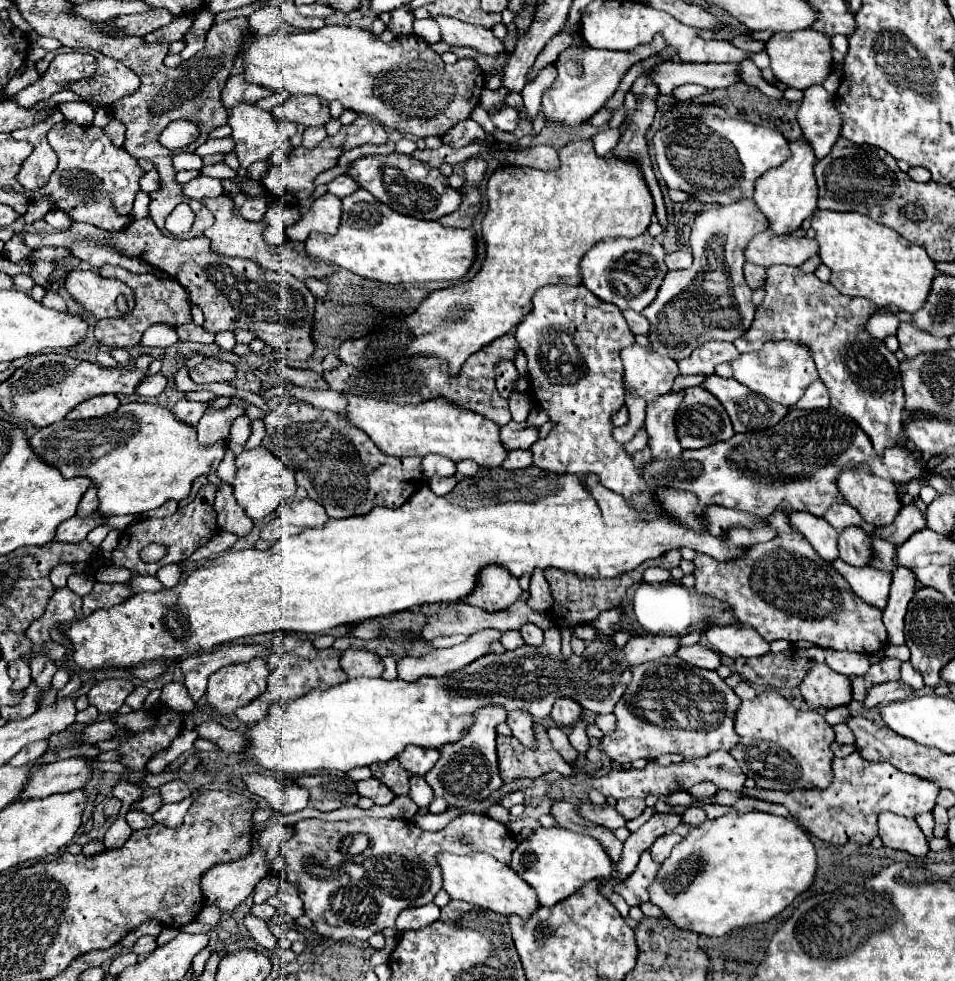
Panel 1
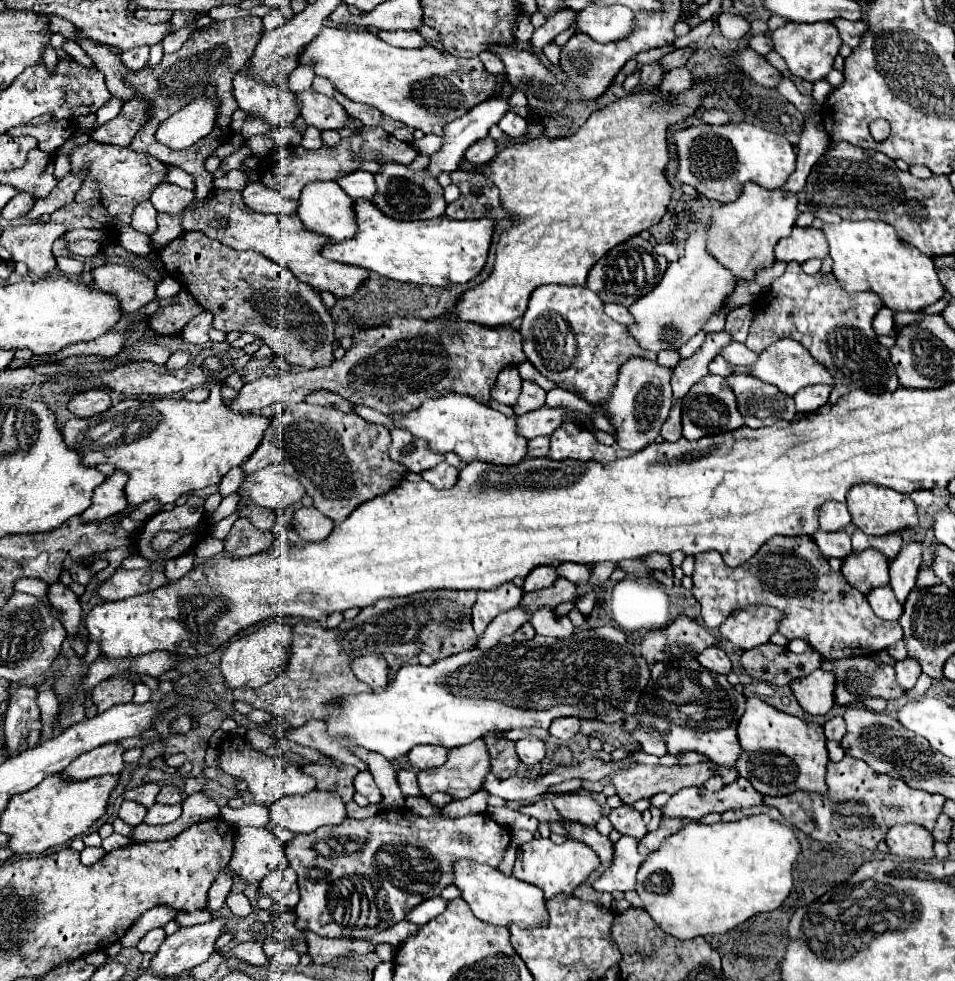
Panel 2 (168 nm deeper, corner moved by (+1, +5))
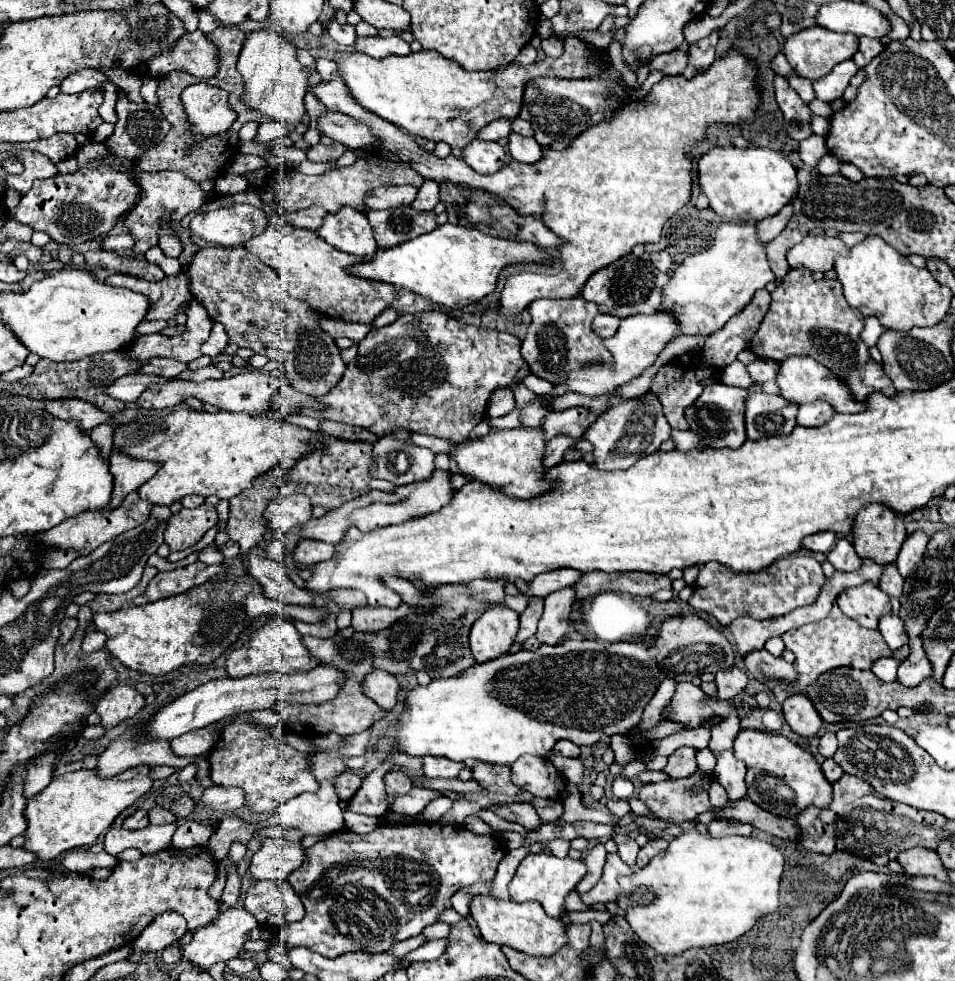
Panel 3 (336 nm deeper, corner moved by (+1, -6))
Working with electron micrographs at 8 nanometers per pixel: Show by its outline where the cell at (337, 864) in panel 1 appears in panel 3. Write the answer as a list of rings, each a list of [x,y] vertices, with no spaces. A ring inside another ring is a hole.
[[[419,821],[411,825],[381,825],[367,835],[339,831],[315,843],[307,853],[309,859],[289,877],[291,887],[305,905],[305,917],[299,923],[285,925],[283,931],[279,931],[279,943],[283,943],[287,951],[307,947],[333,959],[347,951],[383,953],[399,941],[419,935],[425,927],[439,921],[443,909],[451,907],[455,891],[479,881],[493,881],[497,865],[505,855],[505,845],[489,835],[475,835],[461,825]]]

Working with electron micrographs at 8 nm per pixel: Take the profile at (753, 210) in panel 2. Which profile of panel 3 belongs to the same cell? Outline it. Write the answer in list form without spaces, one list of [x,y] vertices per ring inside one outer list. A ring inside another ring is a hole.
[[[721,223],[711,249],[689,255],[673,273],[667,285],[663,285],[663,303],[657,311],[671,313],[683,335],[709,337],[737,313],[741,313],[755,291],[775,281],[769,267],[765,247],[759,245],[755,223]]]

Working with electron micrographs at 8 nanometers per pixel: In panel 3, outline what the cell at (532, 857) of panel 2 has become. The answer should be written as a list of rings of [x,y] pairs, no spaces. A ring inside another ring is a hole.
[[[529,853],[521,865],[517,867],[515,877],[509,883],[509,893],[511,901],[539,901],[549,917],[559,919],[565,913],[565,897],[569,891],[575,889],[575,885],[583,879],[587,873],[583,861],[575,861],[571,857],[555,857],[549,853]]]

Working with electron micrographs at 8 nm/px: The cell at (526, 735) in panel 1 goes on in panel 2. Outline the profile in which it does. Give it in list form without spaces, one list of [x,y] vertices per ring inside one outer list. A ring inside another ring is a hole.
[[[521,738],[517,742],[517,754],[523,764],[535,766],[545,758],[545,744],[539,738]]]

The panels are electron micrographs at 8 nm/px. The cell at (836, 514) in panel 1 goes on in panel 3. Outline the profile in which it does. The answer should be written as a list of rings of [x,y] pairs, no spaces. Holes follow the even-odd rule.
[[[823,531],[815,533],[811,537],[805,537],[801,543],[801,549],[807,549],[811,553],[829,553],[829,549],[835,545],[835,533]]]

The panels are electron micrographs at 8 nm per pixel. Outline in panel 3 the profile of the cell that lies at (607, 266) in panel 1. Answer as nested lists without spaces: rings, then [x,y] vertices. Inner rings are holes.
[[[625,255],[617,259],[615,263],[603,267],[601,271],[593,273],[589,281],[583,287],[583,297],[587,301],[593,301],[599,309],[599,313],[615,315],[615,317],[631,317],[639,313],[655,313],[655,309],[661,305],[661,285],[667,283],[669,277],[655,269],[651,261],[639,259],[635,255]]]

